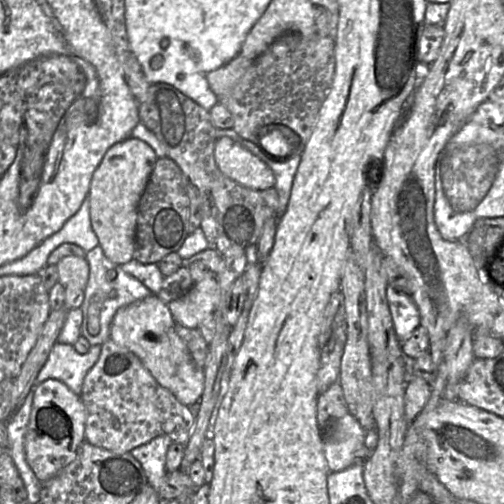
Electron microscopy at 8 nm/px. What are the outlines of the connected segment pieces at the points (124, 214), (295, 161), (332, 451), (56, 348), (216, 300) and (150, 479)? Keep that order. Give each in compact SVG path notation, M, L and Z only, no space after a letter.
M130 137L111 146L93 174L88 194L91 225L105 256L115 264L133 259L138 204L157 160L151 146Z
M301 154L283 162L275 161L265 155L254 155L262 160L273 172L275 177L274 189L279 198L277 222L281 215L285 212L293 185L293 180L299 164L301 162Z
M349 412L331 420L323 434L323 450L330 472L363 463L370 456L369 433Z
M56 342L39 371L33 388L45 380L55 379L80 396L84 378L98 360L101 346L93 345L87 353L79 354L72 345Z
M206 278L196 282L182 297L167 304L176 324L189 329L197 329L209 316L215 313L221 300L221 290L216 278Z
M158 436L130 451L130 454L141 464L147 483L157 492L161 501L166 476L166 454L171 443L169 437Z

